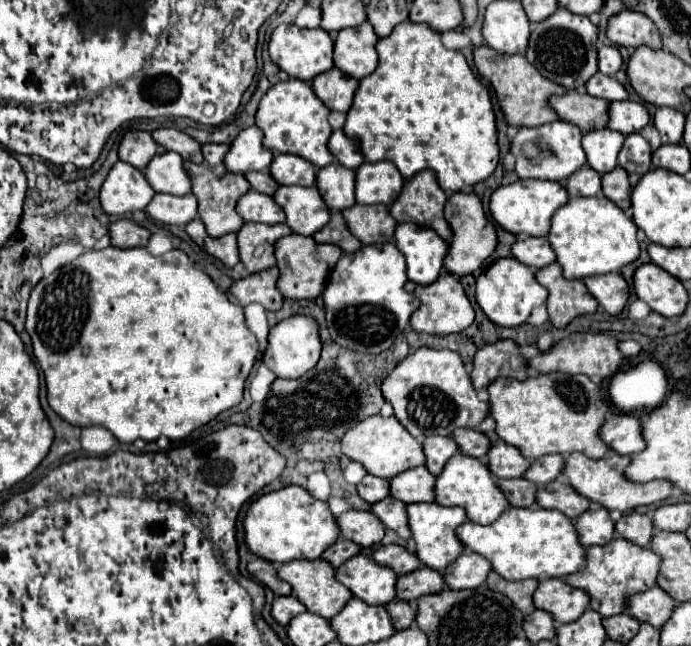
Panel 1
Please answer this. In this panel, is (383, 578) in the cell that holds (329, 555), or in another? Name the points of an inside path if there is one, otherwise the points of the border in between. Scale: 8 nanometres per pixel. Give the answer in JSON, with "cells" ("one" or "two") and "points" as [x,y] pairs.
{"cells":"two","points":[[335,570],[338,567],[340,567],[340,565],[343,565],[346,561],[348,561],[348,559],[354,557],[354,555],[361,554],[363,552]]}

